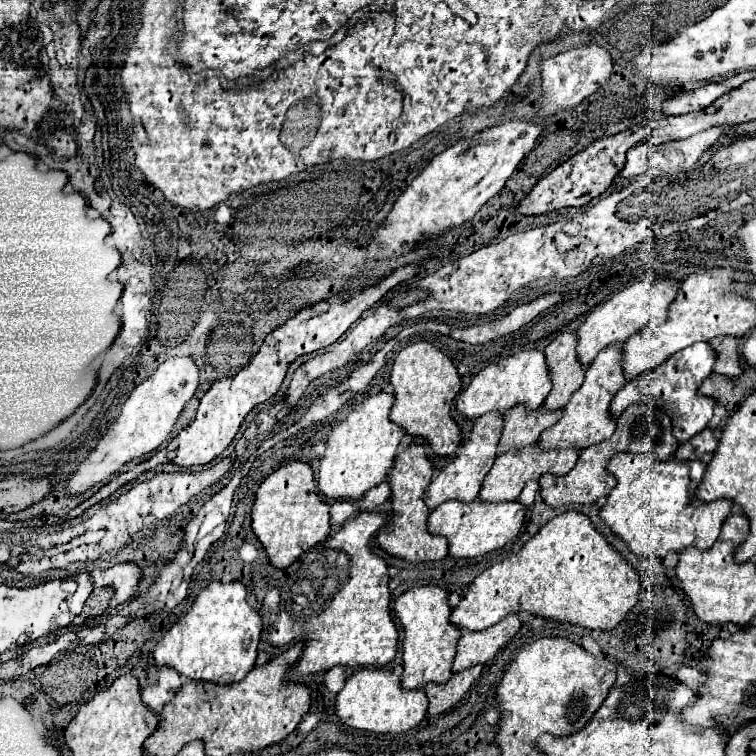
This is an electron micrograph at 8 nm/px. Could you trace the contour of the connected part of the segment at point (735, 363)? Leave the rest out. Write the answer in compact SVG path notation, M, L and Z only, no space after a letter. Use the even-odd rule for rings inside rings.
M717 336L709 342L717 350L717 362L713 366L713 372L725 372L725 376L739 376L743 372L743 362L741 362L741 352L739 352L741 338Z

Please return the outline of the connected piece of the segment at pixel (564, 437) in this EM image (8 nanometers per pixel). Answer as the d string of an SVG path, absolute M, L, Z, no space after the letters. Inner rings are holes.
M611 344L603 348L597 354L597 358L589 364L583 386L571 396L569 404L563 408L561 420L541 434L539 444L547 450L569 448L573 444L577 444L579 448L587 448L591 444L607 440L615 432L615 424L617 424L617 420L609 412L609 406L611 406L615 392L621 390L625 384L627 384L627 378L623 374L623 348L621 344Z

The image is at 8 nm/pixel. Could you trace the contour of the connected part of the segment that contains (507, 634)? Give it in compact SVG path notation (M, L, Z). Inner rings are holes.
M513 612L503 620L499 620L493 628L479 630L479 632L463 630L453 660L453 672L461 672L475 664L489 662L519 632L519 628L521 628L519 614Z

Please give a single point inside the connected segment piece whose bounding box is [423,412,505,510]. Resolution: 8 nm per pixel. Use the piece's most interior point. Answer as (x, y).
(461, 479)

